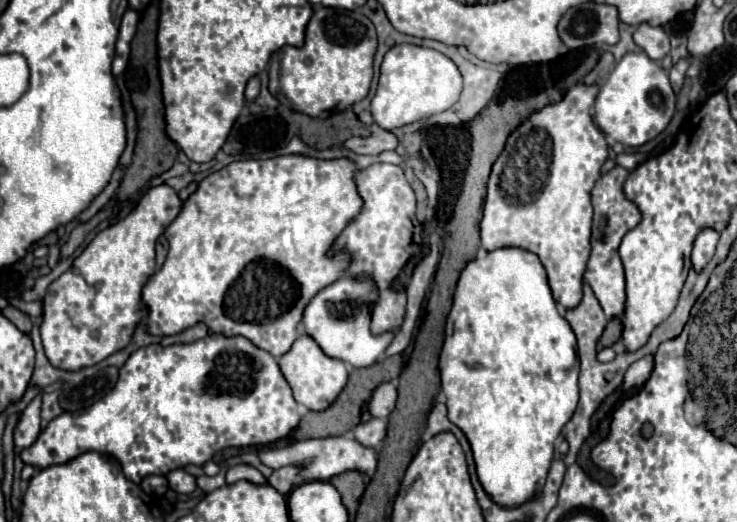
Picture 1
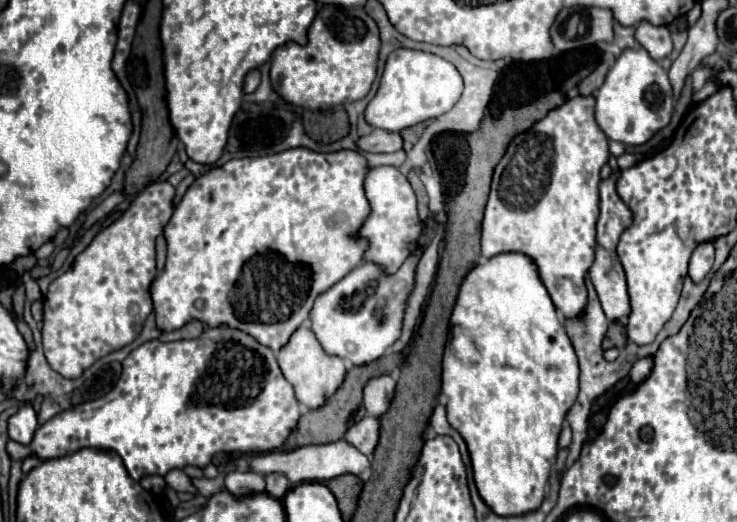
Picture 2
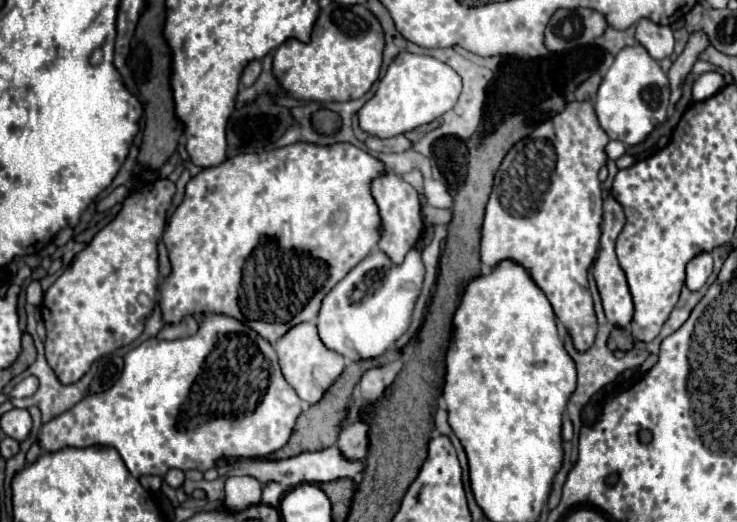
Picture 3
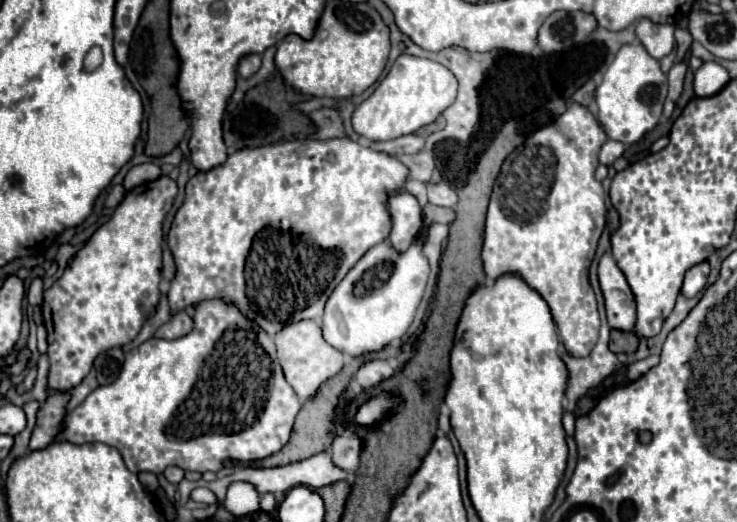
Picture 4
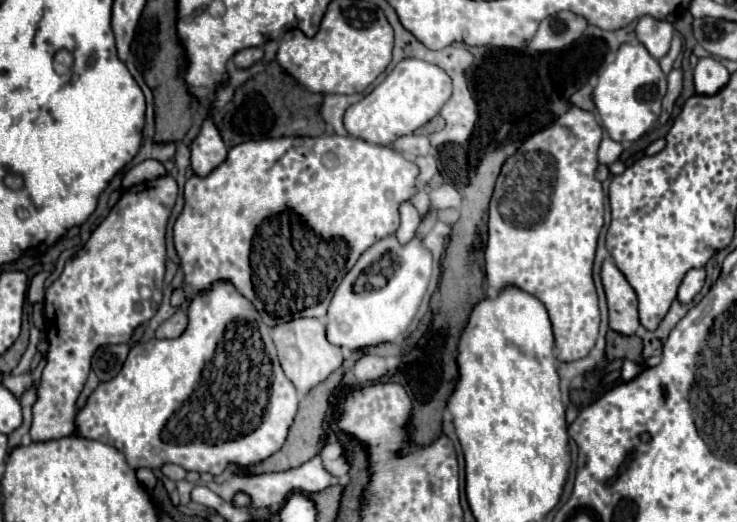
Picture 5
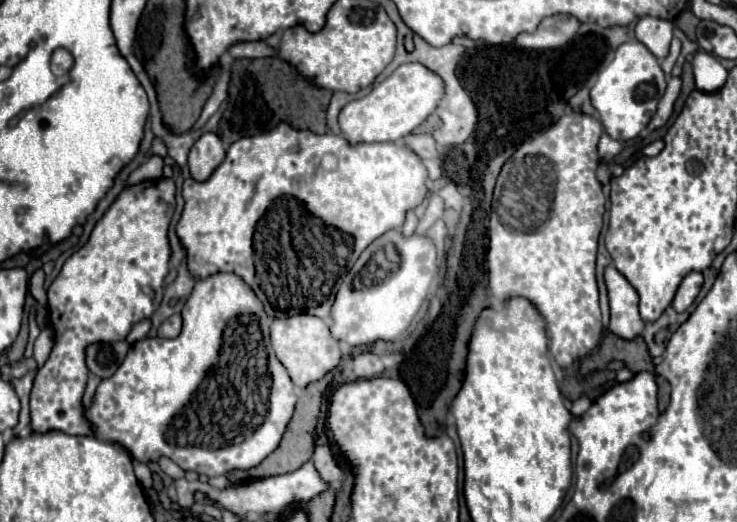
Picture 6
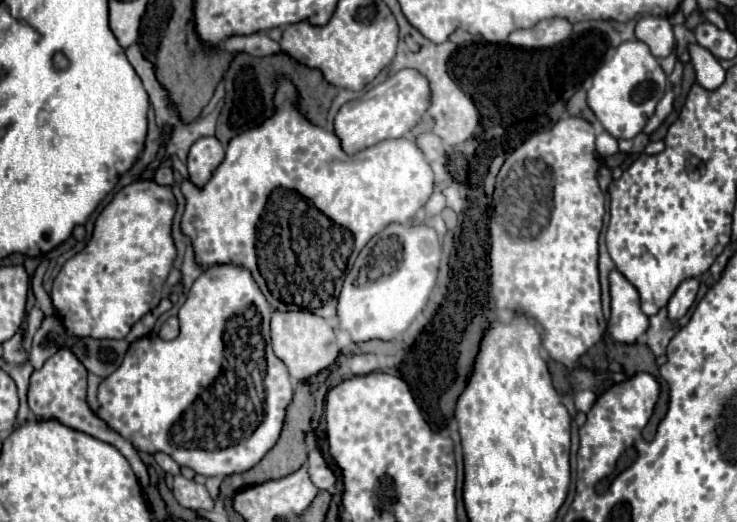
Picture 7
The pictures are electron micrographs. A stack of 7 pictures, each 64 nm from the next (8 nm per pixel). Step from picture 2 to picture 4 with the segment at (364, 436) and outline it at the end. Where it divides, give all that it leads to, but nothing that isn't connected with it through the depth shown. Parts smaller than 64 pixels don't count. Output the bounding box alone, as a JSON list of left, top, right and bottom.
[330,432,362,472]

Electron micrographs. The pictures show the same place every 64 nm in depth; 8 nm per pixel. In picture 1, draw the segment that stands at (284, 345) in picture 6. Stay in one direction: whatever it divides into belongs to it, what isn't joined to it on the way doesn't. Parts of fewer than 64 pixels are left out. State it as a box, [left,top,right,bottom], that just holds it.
[278,334,348,410]

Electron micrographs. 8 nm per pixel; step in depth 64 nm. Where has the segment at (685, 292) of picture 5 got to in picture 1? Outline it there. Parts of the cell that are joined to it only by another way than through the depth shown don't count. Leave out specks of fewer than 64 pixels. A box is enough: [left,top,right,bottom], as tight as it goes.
[692,226,720,270]

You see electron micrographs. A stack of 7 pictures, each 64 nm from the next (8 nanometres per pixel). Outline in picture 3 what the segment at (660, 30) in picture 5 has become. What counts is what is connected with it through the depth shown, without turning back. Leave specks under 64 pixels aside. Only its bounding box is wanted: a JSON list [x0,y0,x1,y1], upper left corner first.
[636,20,674,60]

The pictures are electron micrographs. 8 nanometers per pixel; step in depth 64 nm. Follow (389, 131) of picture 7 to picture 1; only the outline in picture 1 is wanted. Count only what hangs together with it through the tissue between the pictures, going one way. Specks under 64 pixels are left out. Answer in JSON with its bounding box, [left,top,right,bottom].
[370,44,462,130]

